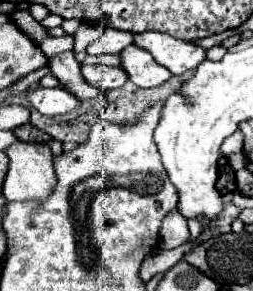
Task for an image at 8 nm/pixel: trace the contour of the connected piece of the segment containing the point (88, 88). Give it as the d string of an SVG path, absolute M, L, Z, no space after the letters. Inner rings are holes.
M71 51L55 55L49 61L49 65L51 65L51 73L59 79L61 87L65 87L77 99L91 99L99 93L97 87L85 83L83 75L81 75L81 65L75 61Z

